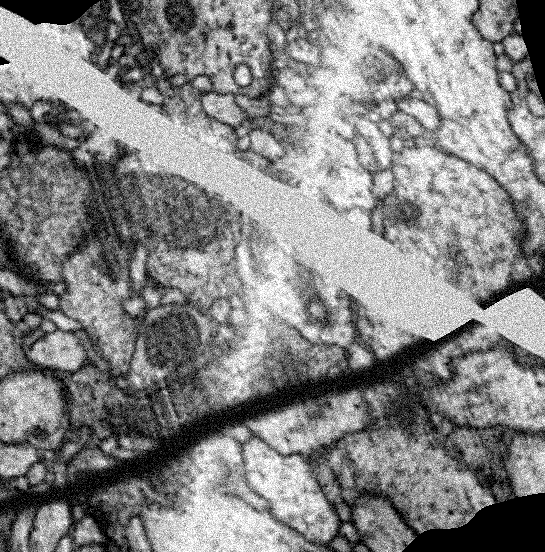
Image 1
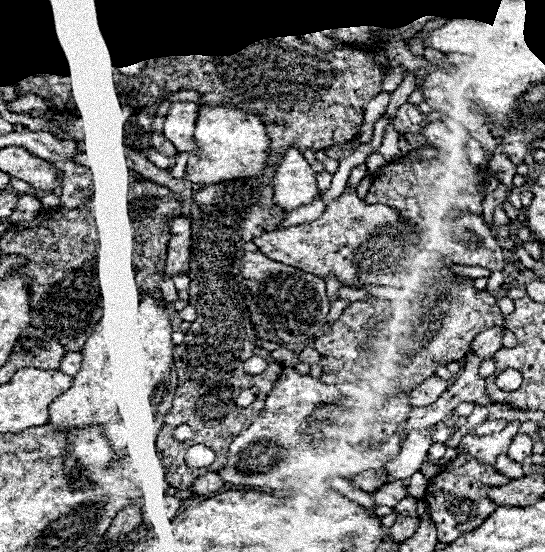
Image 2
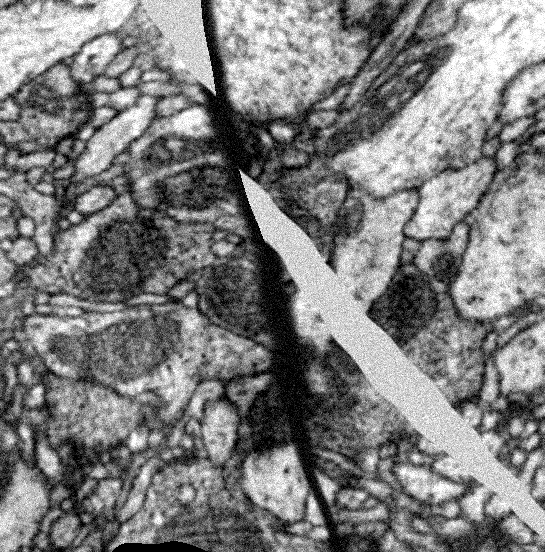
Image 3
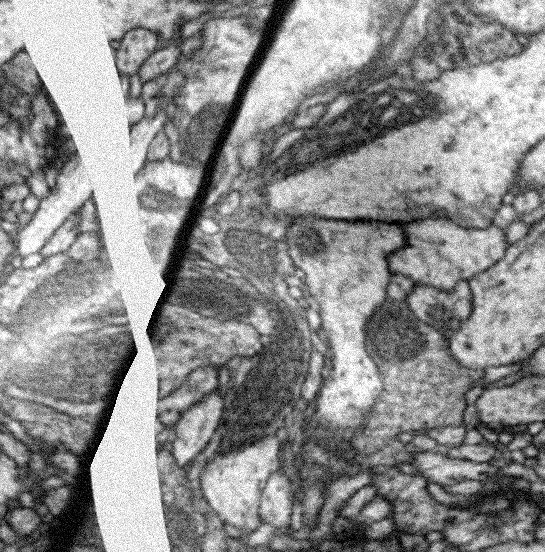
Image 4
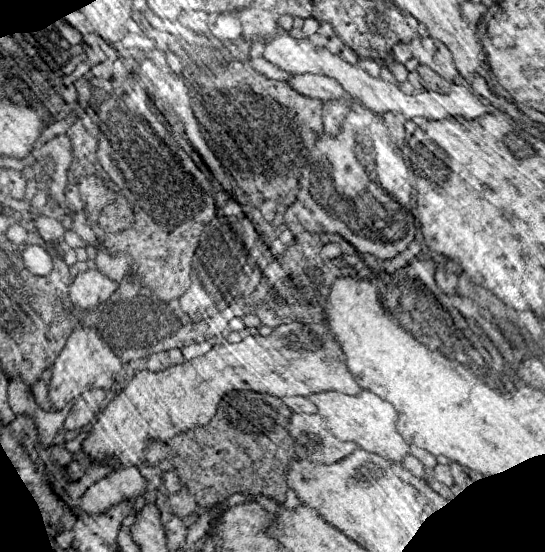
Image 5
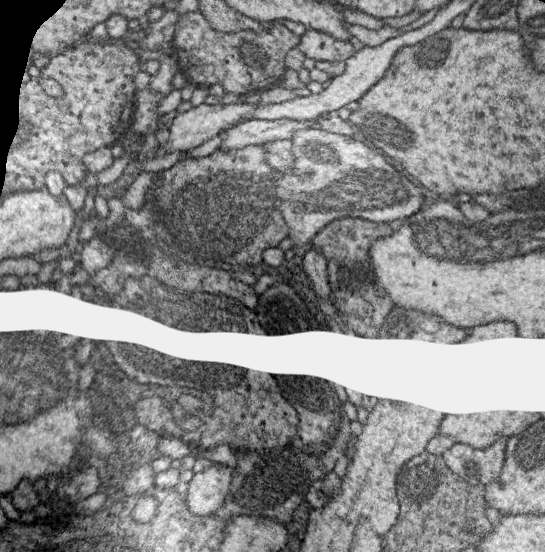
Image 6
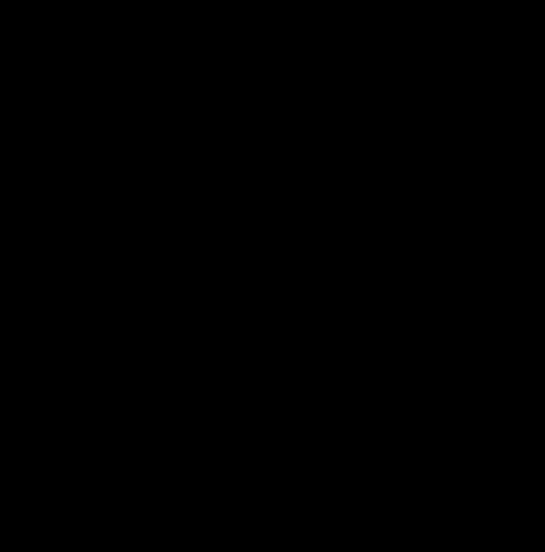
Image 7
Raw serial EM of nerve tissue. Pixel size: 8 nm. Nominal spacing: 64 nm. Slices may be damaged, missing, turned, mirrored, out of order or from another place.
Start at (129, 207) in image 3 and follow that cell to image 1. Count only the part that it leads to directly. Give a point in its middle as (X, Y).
(170, 194)

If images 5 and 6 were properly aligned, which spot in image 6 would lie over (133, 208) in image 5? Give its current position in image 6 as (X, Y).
(199, 393)

